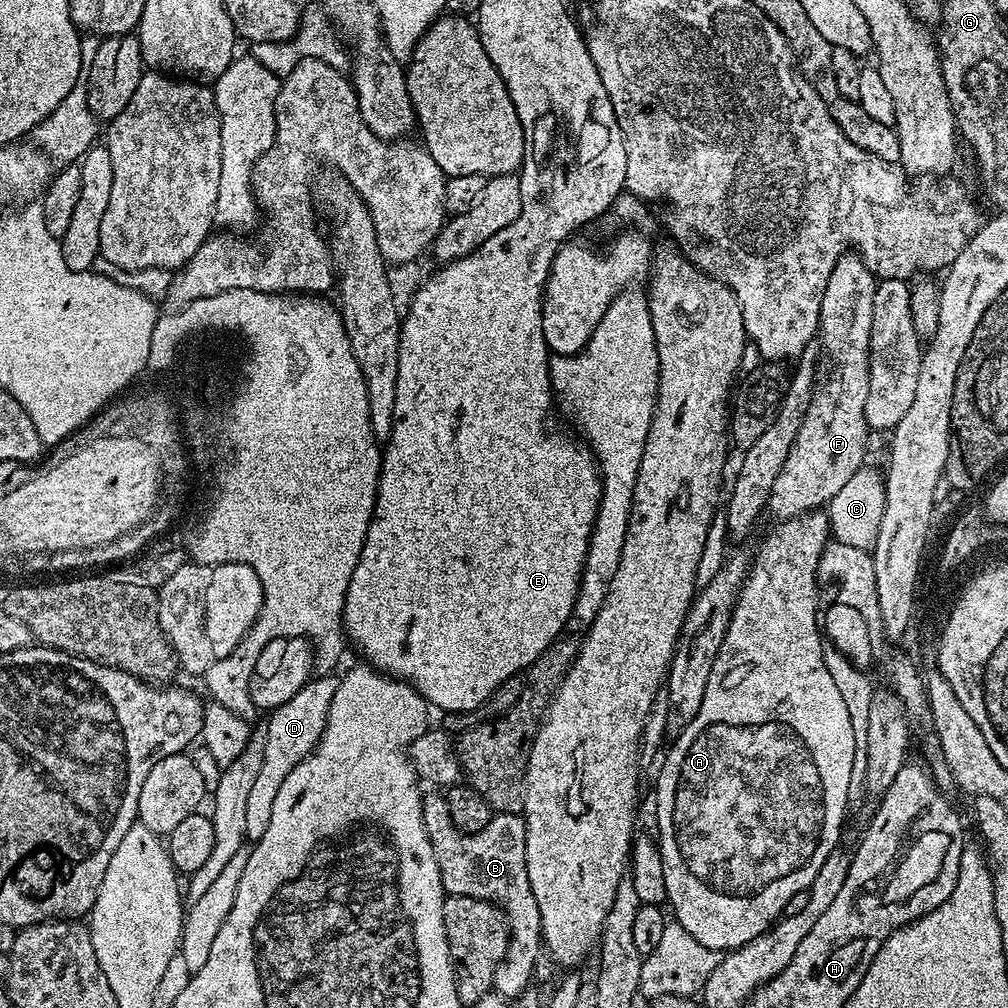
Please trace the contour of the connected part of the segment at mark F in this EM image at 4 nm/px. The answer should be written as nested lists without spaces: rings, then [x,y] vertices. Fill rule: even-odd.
[[[845,254],[838,258],[838,262],[834,264],[834,270],[830,270],[830,282],[826,282],[826,294],[822,294],[822,306],[820,307],[820,330],[818,333],[818,343],[822,349],[823,359],[828,359],[828,373],[823,373],[822,379],[812,390],[812,401],[806,410],[806,414],[802,418],[802,426],[798,426],[798,438],[794,438],[794,446],[790,446],[790,454],[786,454],[786,463],[782,465],[782,471],[778,474],[778,479],[774,482],[774,490],[770,490],[770,498],[768,499],[767,515],[776,516],[777,521],[789,520],[795,516],[802,515],[803,512],[820,510],[827,505],[828,501],[834,498],[834,494],[838,494],[838,490],[842,490],[842,486],[846,486],[846,482],[850,482],[850,478],[854,478],[854,474],[859,468],[865,467],[866,460],[864,455],[868,452],[868,435],[870,429],[866,422],[866,394],[870,390],[870,334],[872,333],[872,319],[874,318],[874,298],[876,297],[877,277],[873,276],[872,271],[866,266],[863,258],[855,254]]]

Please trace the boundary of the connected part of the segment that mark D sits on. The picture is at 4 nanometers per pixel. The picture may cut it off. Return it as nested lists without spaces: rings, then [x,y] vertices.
[[[334,674],[313,677],[304,684],[294,698],[290,698],[289,702],[283,703],[269,713],[268,724],[264,726],[262,767],[247,801],[246,837],[249,841],[260,840],[262,834],[266,832],[270,822],[270,809],[274,806],[275,795],[278,794],[278,789],[285,781],[286,775],[290,774],[290,770],[298,762],[315,751],[328,721],[330,701],[339,685],[340,679]]]

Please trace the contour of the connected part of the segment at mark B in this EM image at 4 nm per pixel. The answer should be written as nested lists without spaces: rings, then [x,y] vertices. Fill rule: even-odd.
[[[428,791],[422,796],[426,838],[430,838],[445,893],[489,900],[495,908],[503,910],[508,920],[508,949],[494,974],[492,987],[496,995],[512,1002],[530,988],[529,981],[540,952],[542,956],[544,939],[542,914],[538,914],[538,902],[534,902],[534,890],[530,890],[530,874],[526,874],[526,826],[523,815],[502,812],[493,815],[492,821],[482,830],[460,832],[450,818],[447,799],[439,791]]]

